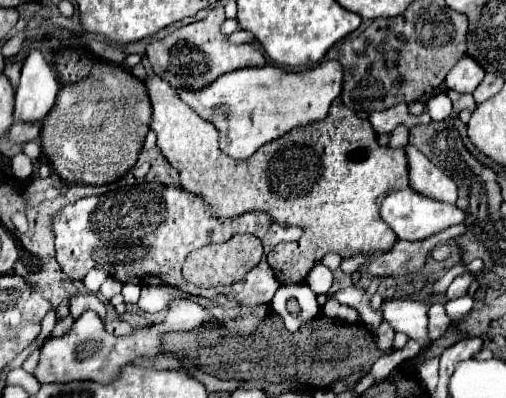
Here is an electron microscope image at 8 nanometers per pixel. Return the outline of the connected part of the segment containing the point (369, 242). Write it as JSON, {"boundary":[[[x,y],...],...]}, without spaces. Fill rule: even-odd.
{"boundary":[[[146,76],[144,84],[148,88],[152,104],[152,122],[150,130],[156,132],[156,146],[172,168],[180,174],[180,186],[196,196],[202,196],[204,204],[212,208],[216,218],[234,220],[240,214],[260,210],[266,212],[274,222],[286,222],[302,228],[302,238],[288,244],[278,244],[268,254],[268,264],[274,270],[274,276],[280,284],[302,284],[312,270],[312,266],[326,254],[336,252],[342,258],[352,258],[362,252],[384,252],[390,250],[396,242],[396,234],[382,222],[378,210],[382,198],[390,190],[408,186],[408,162],[404,148],[390,150],[380,146],[376,132],[368,120],[356,116],[354,110],[348,110],[342,100],[334,100],[328,116],[322,122],[306,124],[290,130],[288,134],[264,144],[248,160],[234,160],[224,156],[218,148],[216,128],[202,120],[176,92],[158,76]]]}

